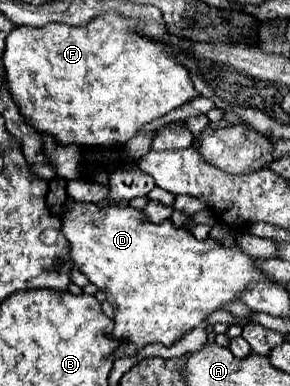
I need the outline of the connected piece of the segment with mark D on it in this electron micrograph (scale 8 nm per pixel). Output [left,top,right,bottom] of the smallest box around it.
[63,200,273,358]

